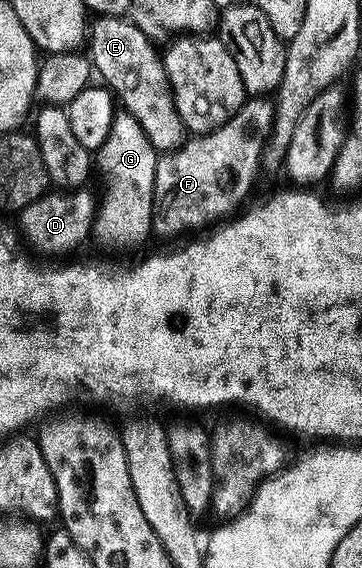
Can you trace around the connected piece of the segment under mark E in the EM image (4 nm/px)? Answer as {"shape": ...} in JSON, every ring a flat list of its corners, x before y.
{"shape":[[96,16,90,22,85,38,85,49,98,80,111,90,118,104,119,101,123,104,120,105,122,112,133,115,133,119,141,123,145,139,153,143,155,150,167,153,183,144,185,130,173,103,171,84,163,70,160,50,155,50,155,45,156,42,146,37,127,17]]}

